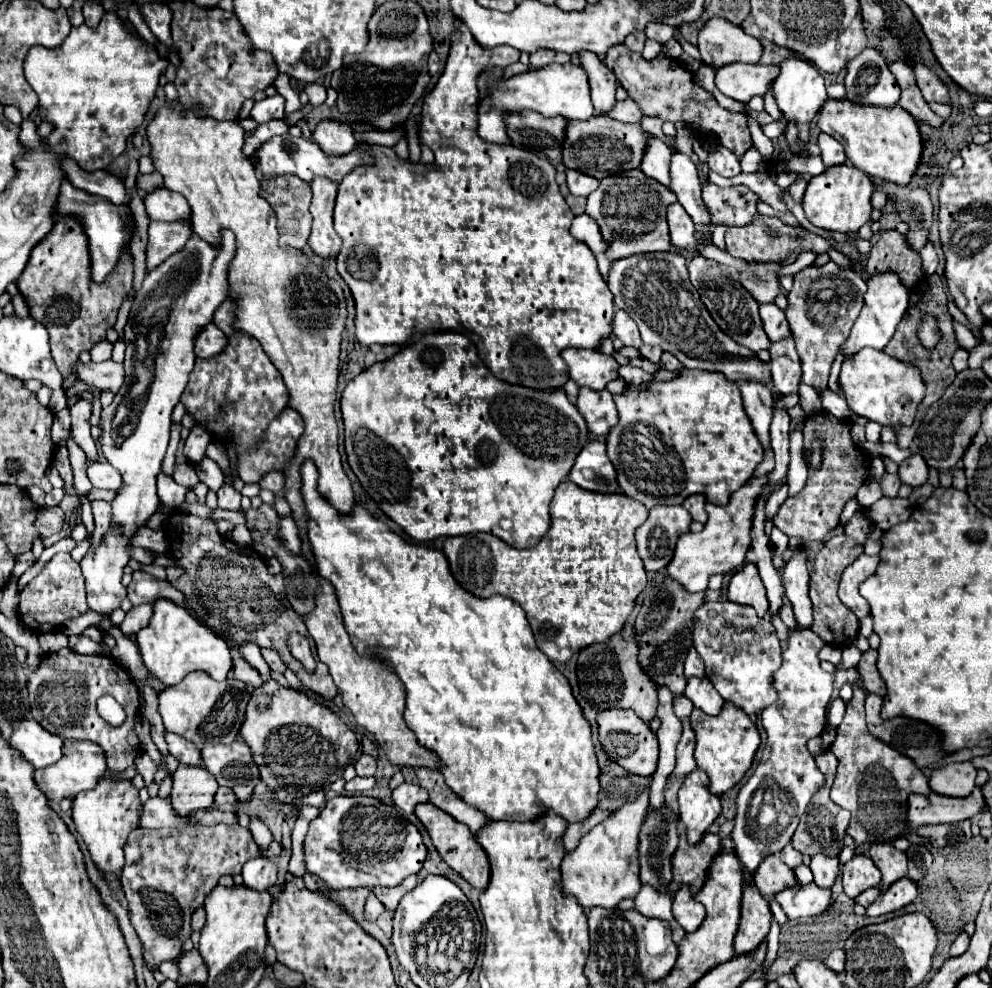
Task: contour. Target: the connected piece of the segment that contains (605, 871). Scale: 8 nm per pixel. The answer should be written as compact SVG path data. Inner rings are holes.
M645 790L639 800L627 802L619 808L611 818L597 824L589 830L579 846L563 858L561 864L561 882L563 894L575 896L583 910L591 910L595 906L615 908L625 898L635 898L639 884L639 860L637 860L637 844L639 844L639 828L649 808L649 790Z

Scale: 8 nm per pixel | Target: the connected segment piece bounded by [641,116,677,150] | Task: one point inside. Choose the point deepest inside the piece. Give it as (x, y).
(653, 125)

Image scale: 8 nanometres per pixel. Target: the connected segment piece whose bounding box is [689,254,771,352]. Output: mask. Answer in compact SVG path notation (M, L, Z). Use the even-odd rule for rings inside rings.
M699 254L689 262L689 278L691 278L691 284L697 288L697 292L701 294L701 300L707 306L709 314L727 336L731 336L737 344L753 352L769 350L771 342L759 318L759 304L755 304L753 296L747 294L747 290L729 274L729 270L723 264Z

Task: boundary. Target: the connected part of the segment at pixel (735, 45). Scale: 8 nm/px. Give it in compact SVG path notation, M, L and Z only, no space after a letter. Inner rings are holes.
M711 18L699 30L699 52L705 64L721 68L737 62L759 62L763 46L757 38L745 34L741 26L723 18Z

